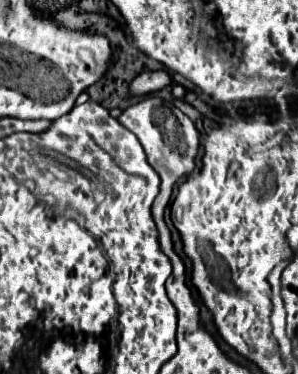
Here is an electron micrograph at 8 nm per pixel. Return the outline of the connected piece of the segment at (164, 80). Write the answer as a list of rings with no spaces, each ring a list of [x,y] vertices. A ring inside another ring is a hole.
[[[144,71],[142,75],[138,75],[132,85],[130,85],[130,91],[134,95],[142,93],[154,93],[154,91],[160,91],[162,87],[172,87],[172,75],[168,71]]]

